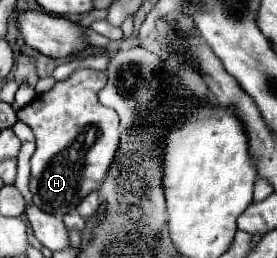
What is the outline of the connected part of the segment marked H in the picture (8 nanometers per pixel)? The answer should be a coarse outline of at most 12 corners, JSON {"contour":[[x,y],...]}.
{"contour":[[77,69],[17,117],[29,189],[57,217],[101,187],[119,117]]}

